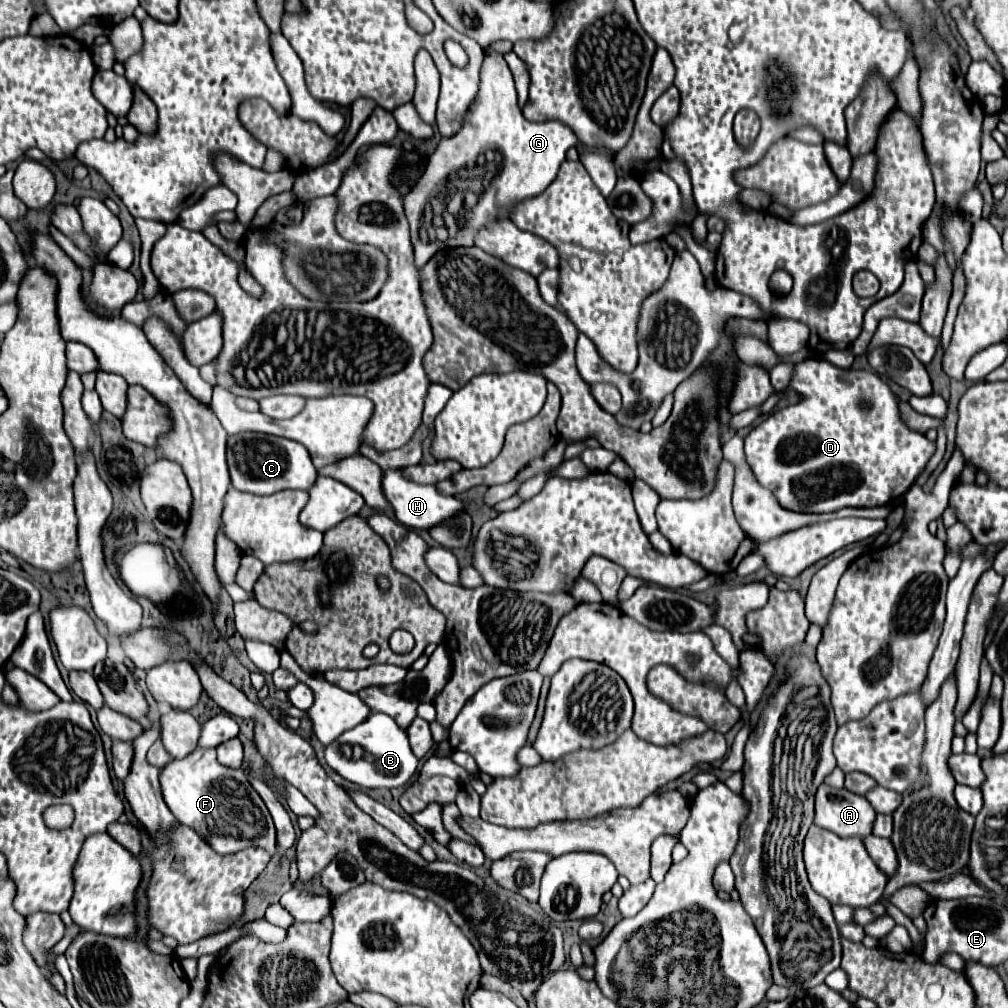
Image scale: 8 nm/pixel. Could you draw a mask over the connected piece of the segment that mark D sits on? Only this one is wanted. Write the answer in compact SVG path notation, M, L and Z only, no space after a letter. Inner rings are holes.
M807 359L795 367L791 389L801 393L803 401L769 415L745 437L745 459L755 479L765 489L771 489L783 509L799 513L833 513L843 507L887 505L909 491L937 449L935 441L929 441L925 435L907 427L901 419L897 397L893 397L891 389L875 373L847 371L823 359ZM861 399L869 399L871 409L859 409Z

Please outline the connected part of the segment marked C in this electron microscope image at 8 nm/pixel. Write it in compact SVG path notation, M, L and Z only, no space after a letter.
M239 433L229 437L227 463L233 487L253 495L273 495L283 489L309 491L319 477L305 445L263 433Z

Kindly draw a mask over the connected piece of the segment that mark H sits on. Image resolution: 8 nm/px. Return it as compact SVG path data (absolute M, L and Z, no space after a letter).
M399 469L385 471L383 493L385 493L387 501L391 501L397 521L411 529L433 529L435 525L441 525L443 521L447 521L467 509L461 499L445 497L445 495L437 493L437 489L433 485L415 485L413 481L405 481L403 475L399 473Z

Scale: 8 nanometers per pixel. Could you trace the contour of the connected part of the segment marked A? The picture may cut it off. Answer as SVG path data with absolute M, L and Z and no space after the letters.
M819 785L815 795L815 825L839 837L869 837L875 823L873 805L847 789Z

